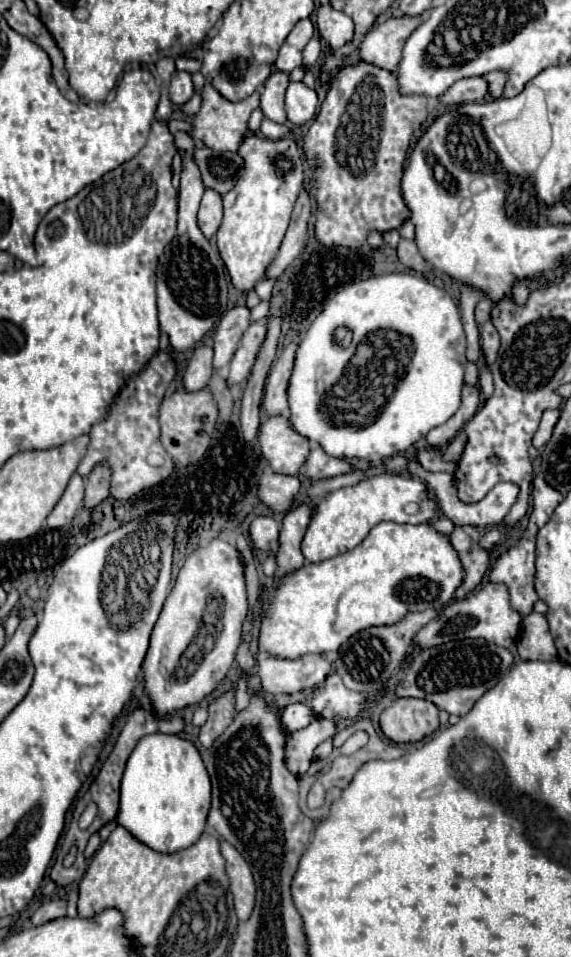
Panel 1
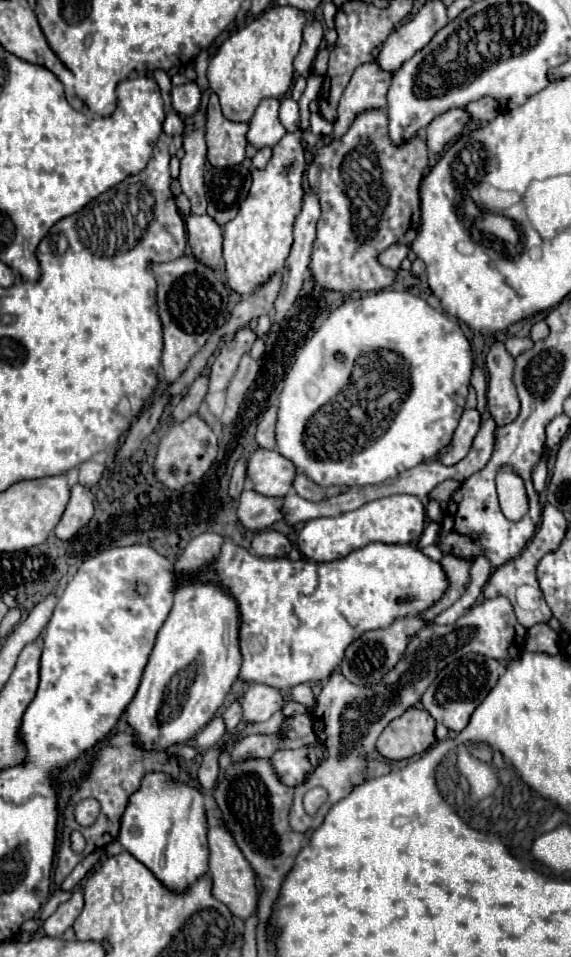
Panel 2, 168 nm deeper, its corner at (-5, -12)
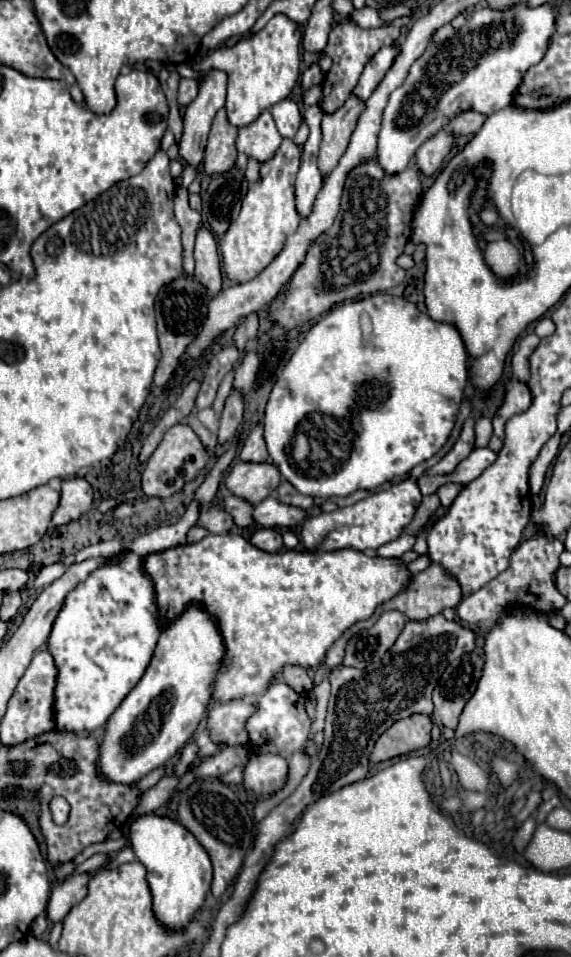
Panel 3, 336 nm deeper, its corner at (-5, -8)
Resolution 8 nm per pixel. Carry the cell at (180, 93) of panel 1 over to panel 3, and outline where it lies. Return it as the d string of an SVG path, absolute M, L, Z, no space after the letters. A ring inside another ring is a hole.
M202 77L198 79L180 79L180 89L178 89L178 103L182 107L186 107L188 103L194 101L194 97L198 95L198 87L202 83Z

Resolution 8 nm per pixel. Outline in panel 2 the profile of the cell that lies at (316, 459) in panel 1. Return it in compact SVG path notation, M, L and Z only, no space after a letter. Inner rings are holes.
M302 471L296 473L296 479L292 483L296 495L300 495L302 499L308 499L308 501L322 501L324 499L324 489L316 483L312 483Z

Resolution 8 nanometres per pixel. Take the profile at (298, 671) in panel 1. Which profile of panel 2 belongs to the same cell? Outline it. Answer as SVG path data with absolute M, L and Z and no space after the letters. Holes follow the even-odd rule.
M250 685L236 701L242 707L242 721L246 723L268 721L284 705L282 691L266 685Z

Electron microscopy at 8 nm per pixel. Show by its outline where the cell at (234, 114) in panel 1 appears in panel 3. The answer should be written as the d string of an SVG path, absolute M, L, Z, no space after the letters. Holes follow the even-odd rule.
M220 109L212 121L206 153L204 153L204 171L206 173L224 173L234 167L238 129L226 119L226 109Z

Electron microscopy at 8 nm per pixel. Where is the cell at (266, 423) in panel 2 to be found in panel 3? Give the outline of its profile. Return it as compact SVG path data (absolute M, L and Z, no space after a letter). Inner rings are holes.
M262 421L252 429L248 439L244 441L240 459L242 461L270 461L266 441L264 441L264 425L262 425Z

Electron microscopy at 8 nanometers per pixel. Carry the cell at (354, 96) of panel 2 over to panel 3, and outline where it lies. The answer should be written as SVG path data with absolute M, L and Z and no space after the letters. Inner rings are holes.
M350 95L338 111L324 115L322 143L318 157L318 167L322 173L330 173L338 165L364 109L366 109L366 101L356 95Z

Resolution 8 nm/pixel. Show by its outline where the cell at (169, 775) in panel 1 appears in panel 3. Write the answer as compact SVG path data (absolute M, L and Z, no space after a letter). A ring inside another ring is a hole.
M156 813L132 817L128 829L122 829L122 835L128 839L138 861L148 871L156 919L172 931L188 925L192 915L204 905L206 893L210 891L212 863L206 849L178 819L160 817Z

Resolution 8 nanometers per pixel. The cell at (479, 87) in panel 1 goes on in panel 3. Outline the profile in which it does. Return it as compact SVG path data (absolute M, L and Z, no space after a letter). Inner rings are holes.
M444 127L436 135L432 135L418 151L416 151L416 163L422 173L432 175L442 167L444 157L450 153L454 143L454 133Z

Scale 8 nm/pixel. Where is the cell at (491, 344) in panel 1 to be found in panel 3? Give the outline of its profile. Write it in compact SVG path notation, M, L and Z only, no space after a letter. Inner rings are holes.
M508 379L506 381L506 393L504 393L504 403L498 407L492 425L494 425L494 435L490 439L490 449L492 451L500 451L502 443L504 443L504 425L510 417L524 413L532 403L530 391L526 387L526 383L520 383L518 379Z

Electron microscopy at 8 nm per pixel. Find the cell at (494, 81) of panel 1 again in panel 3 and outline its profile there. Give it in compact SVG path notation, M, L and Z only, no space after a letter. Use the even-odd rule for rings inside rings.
M462 111L448 123L448 127L452 129L454 135L466 135L466 133L476 133L484 121L486 121L486 115L478 111Z

